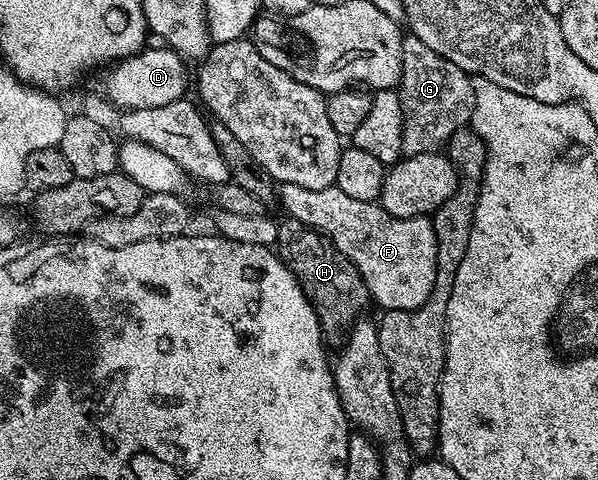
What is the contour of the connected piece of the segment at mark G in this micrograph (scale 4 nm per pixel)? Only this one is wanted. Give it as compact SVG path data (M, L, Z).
M408 32L402 40L402 72L398 87L402 104L402 148L404 154L434 154L443 151L454 132L465 129L476 107L472 78L458 64L438 56Z

